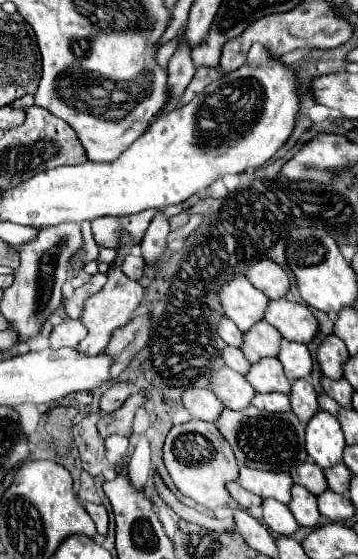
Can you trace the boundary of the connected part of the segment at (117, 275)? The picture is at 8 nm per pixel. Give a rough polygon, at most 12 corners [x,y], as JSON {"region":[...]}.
{"region":[[119,234],[105,288],[85,302],[89,334],[79,348],[101,354],[133,318],[145,288],[121,270],[135,242]]}

